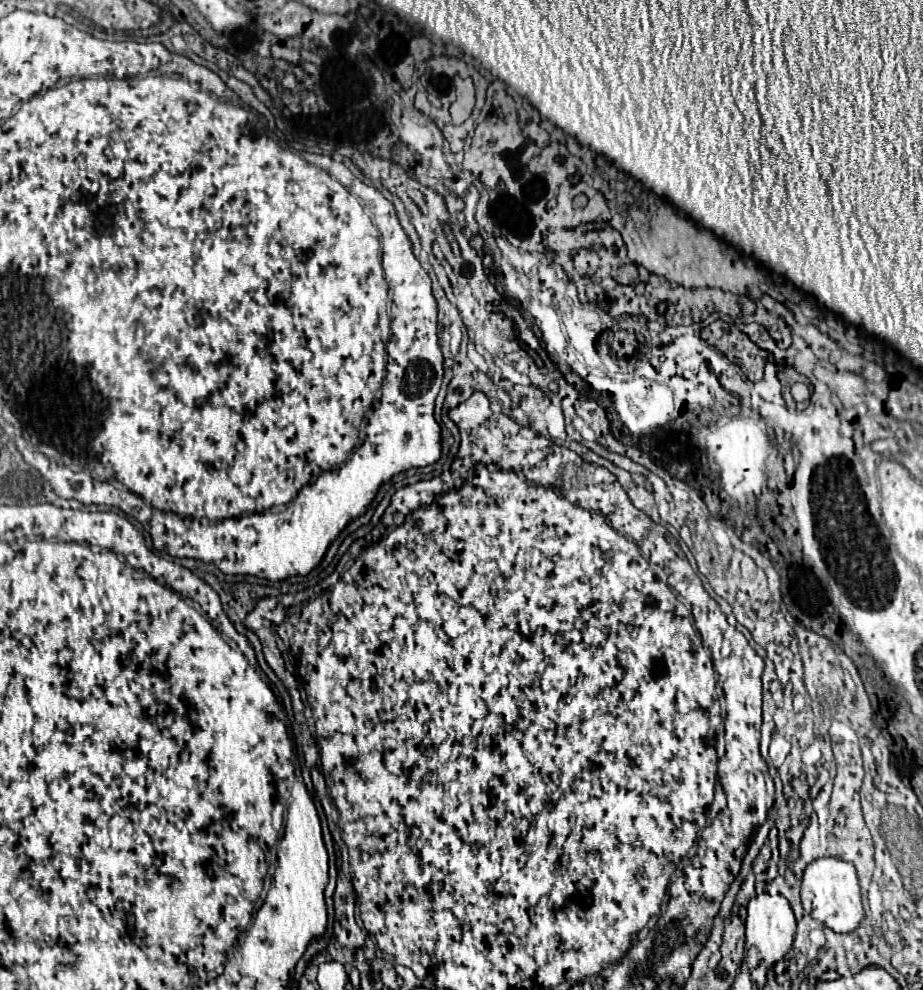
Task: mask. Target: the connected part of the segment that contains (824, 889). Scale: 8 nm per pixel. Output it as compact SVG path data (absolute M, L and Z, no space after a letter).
M819 858L805 868L801 882L801 902L807 914L837 934L853 932L865 916L855 866L839 858Z

